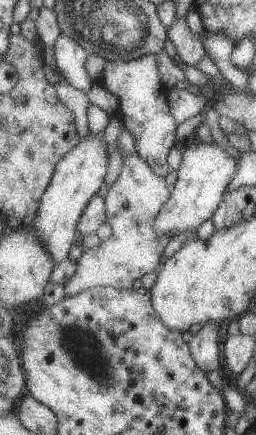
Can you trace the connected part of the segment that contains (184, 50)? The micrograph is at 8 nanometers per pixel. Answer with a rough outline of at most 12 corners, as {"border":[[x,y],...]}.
{"border":[[186,18],[174,19],[168,38],[187,65],[197,66],[207,48]]}

